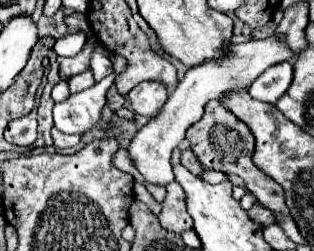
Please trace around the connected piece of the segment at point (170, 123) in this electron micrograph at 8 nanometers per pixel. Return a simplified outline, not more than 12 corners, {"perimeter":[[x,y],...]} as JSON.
{"perimeter":[[268,37],[190,67],[130,141],[146,183],[174,181],[170,155],[208,101],[292,57]]}

